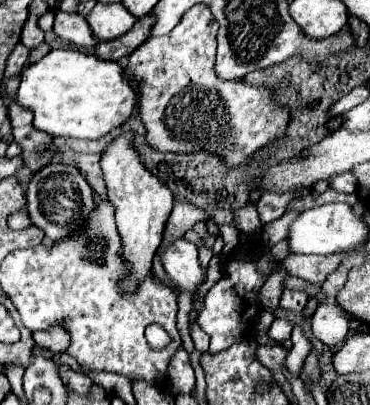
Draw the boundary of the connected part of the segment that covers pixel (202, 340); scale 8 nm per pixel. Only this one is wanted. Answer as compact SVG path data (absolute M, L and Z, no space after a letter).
M197 322L193 324L190 332L191 338L193 340L195 349L198 351L207 351L209 348L209 337L203 332L198 326Z

